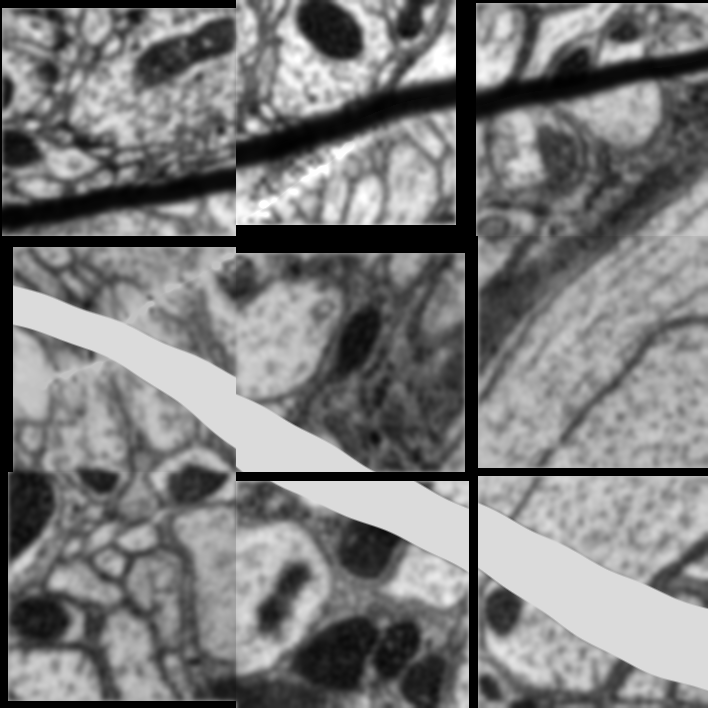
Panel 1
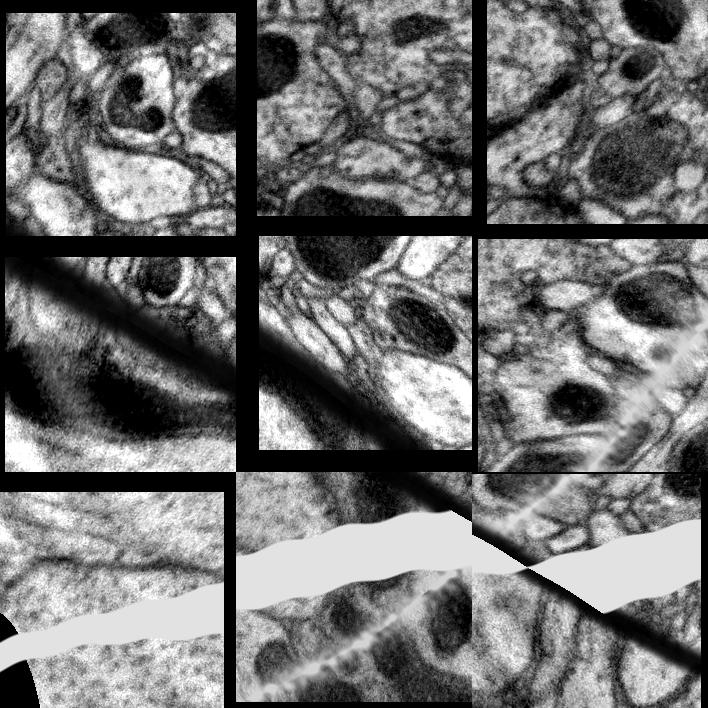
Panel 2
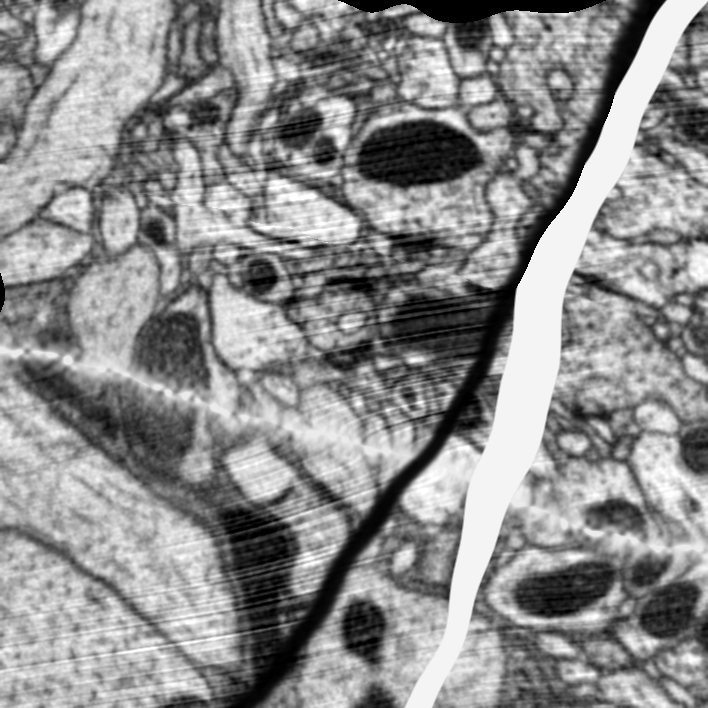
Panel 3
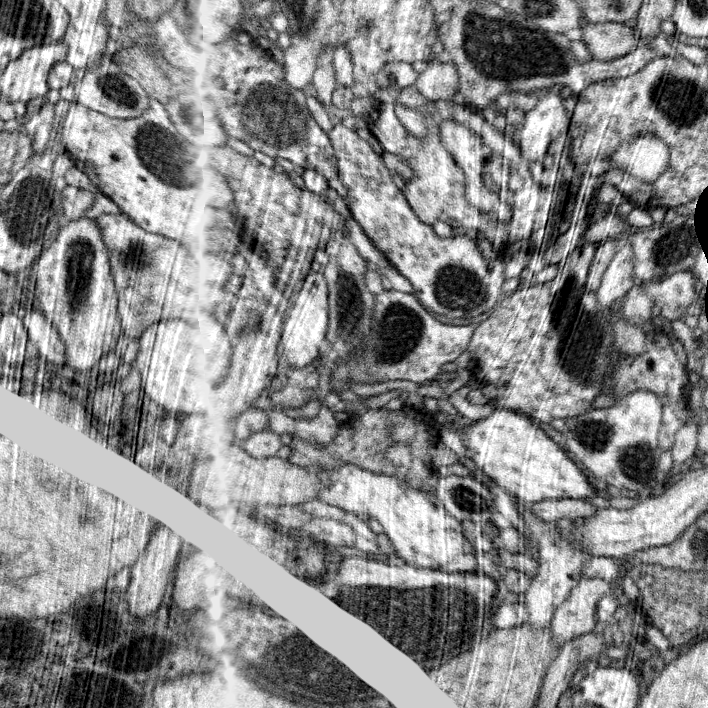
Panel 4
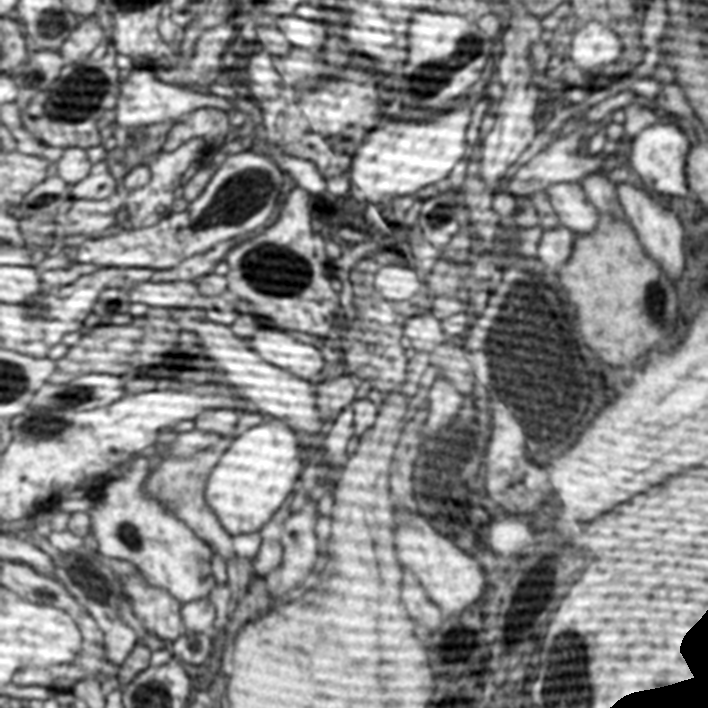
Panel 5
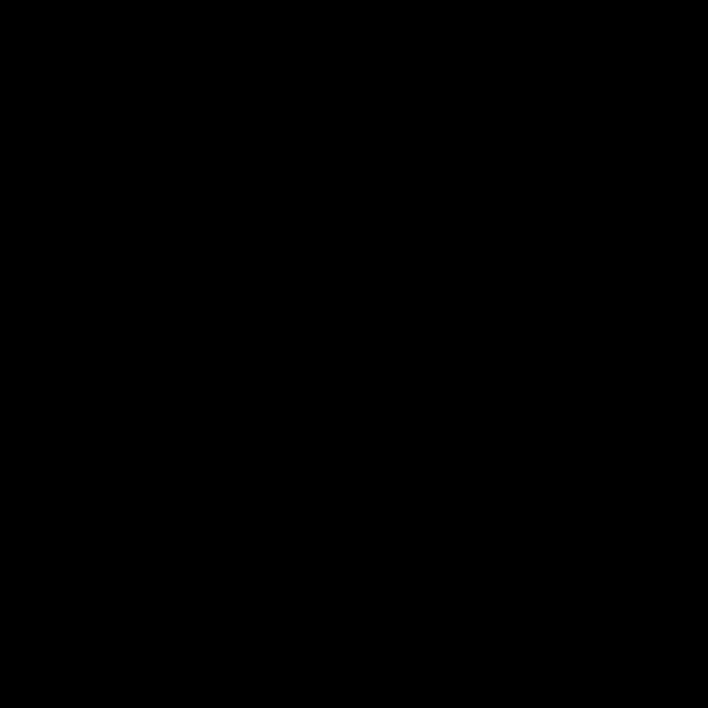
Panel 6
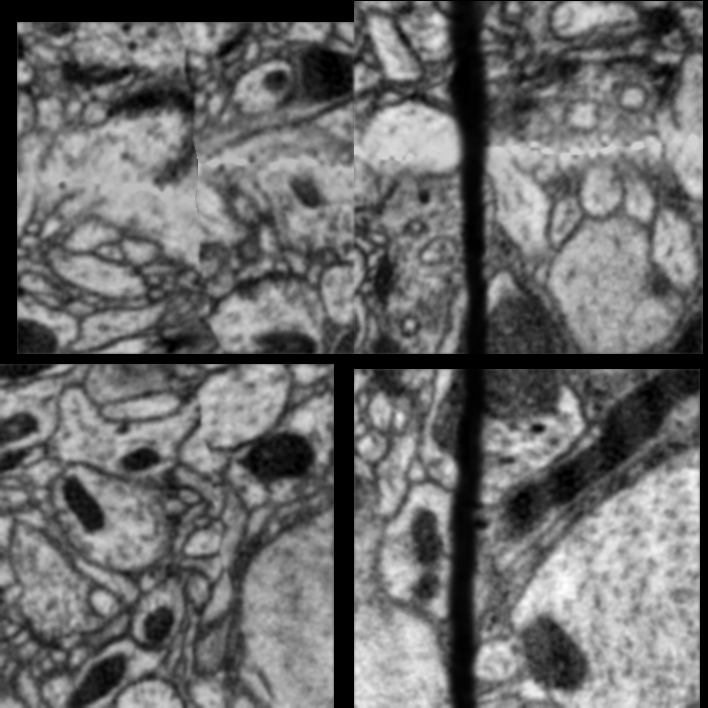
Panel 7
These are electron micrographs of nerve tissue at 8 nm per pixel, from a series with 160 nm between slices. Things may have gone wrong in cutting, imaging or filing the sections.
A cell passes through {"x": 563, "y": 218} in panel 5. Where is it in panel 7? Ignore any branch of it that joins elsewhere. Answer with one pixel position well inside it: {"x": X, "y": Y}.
{"x": 600, "y": 190}

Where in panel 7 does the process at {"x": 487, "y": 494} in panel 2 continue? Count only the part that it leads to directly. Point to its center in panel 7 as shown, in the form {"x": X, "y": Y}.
{"x": 140, "y": 451}

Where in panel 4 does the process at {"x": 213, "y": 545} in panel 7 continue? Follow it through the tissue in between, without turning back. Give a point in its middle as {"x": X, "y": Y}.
{"x": 43, "y": 339}

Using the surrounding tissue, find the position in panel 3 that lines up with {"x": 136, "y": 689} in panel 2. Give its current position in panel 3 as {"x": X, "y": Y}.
{"x": 61, "y": 640}

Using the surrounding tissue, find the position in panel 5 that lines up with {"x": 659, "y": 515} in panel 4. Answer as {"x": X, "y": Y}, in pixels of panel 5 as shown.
{"x": 518, "y": 28}

